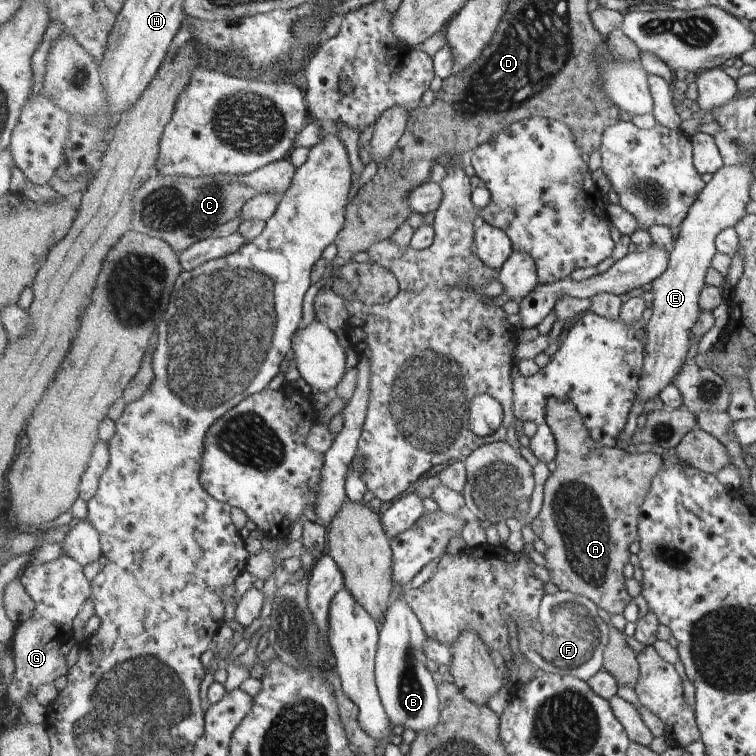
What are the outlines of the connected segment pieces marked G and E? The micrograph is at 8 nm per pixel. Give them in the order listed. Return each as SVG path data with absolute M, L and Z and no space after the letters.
M67 554L47 564L37 564L34 562L22 572L20 580L29 596L31 596L36 608L35 613L29 620L14 628L14 635L11 639L16 667L13 681L5 687L5 696L6 701L13 702L12 704L15 704L17 708L20 708L20 704L27 697L34 696L39 686L53 684L61 676L67 677L69 668L67 667L67 658L63 654L63 646L70 638L68 630L73 622L75 622L75 618L77 618L79 610L83 608L83 604L87 600L92 599L92 581L87 580L87 576L83 572L83 564L79 564L75 558L71 558Z
M745 164L724 165L706 184L694 207L690 208L682 223L676 246L670 256L668 270L652 283L654 299L653 314L646 327L647 344L644 353L644 368L637 400L651 400L660 397L661 392L673 385L691 348L691 330L701 316L700 298L706 288L706 277L712 268L712 261L718 255L716 241L725 228L735 227L747 215L745 206L750 200L751 170Z

